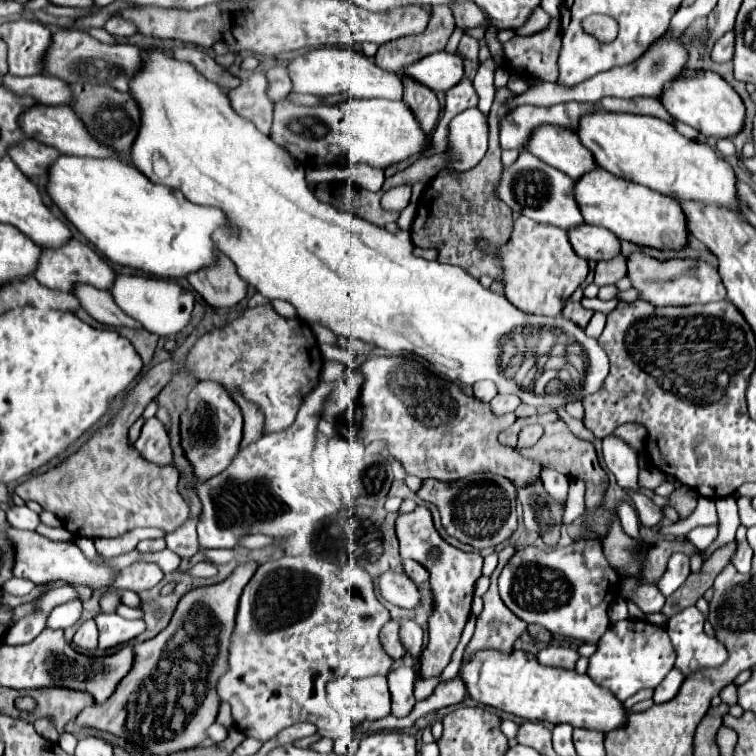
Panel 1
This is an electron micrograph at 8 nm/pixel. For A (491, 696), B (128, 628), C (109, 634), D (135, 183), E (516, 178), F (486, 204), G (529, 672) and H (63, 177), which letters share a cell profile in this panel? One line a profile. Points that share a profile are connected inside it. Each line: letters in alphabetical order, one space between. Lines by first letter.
A G
B C
D H
E
F

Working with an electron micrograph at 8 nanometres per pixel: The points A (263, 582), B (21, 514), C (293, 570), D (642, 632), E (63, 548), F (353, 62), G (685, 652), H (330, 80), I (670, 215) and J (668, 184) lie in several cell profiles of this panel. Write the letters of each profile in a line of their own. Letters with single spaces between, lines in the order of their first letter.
A C
B
D
E
F H
G
I
J

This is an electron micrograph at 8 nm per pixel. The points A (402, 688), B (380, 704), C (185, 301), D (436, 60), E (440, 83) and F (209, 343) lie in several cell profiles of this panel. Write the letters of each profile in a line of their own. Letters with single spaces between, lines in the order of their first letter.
A
B
C
D E
F

